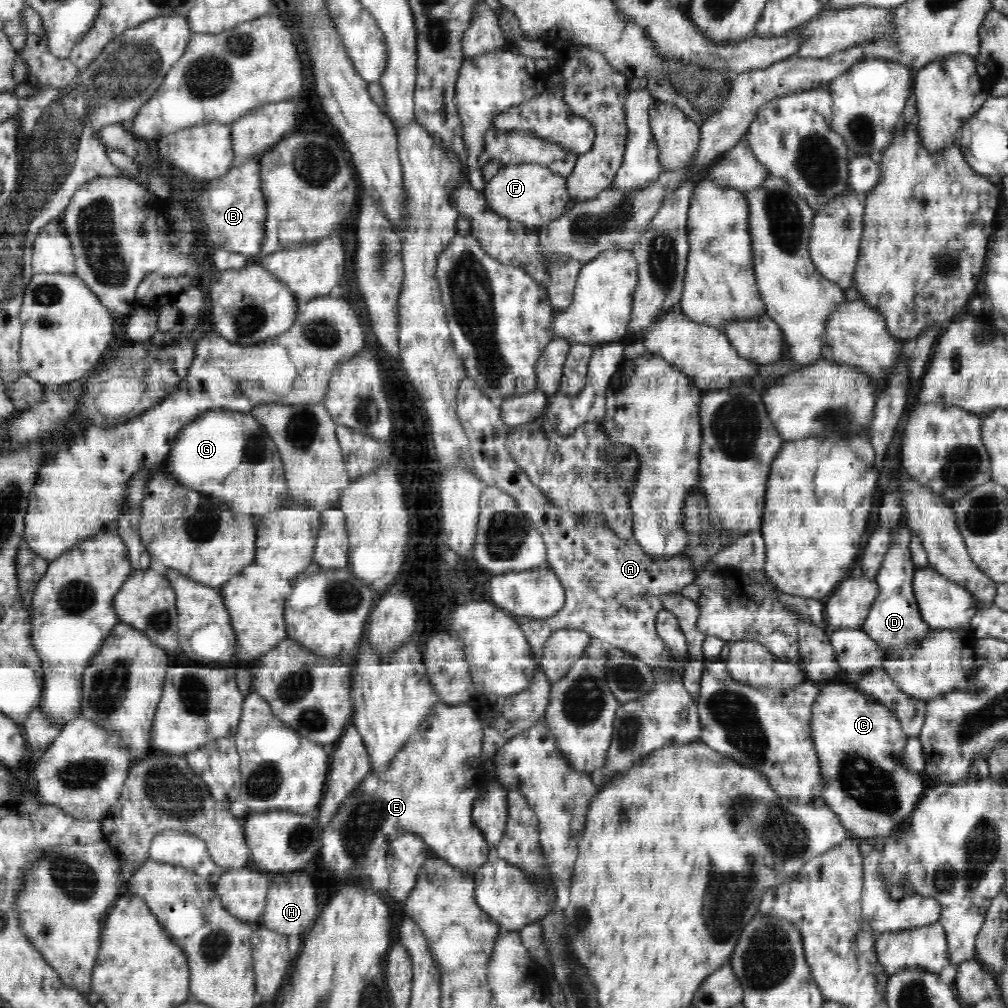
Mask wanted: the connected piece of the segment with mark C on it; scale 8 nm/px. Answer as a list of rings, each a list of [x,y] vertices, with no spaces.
[[[853,685],[820,686],[810,733],[822,771],[822,800],[841,820],[848,836],[886,838],[905,826],[928,789],[925,776],[909,770],[902,752],[909,736],[896,715]]]

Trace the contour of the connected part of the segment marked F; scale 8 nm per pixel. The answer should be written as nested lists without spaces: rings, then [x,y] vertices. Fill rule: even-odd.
[[[538,163],[505,165],[482,191],[490,208],[524,228],[539,228],[557,219],[569,200],[568,178]]]

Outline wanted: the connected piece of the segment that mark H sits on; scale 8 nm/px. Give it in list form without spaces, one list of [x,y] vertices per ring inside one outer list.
[[[288,872],[288,874],[280,874],[276,878],[276,882],[271,882],[262,918],[264,918],[264,926],[269,927],[270,930],[279,931],[287,937],[292,934],[304,937],[319,910],[312,878],[306,874],[300,874],[300,872]]]

